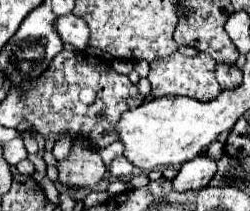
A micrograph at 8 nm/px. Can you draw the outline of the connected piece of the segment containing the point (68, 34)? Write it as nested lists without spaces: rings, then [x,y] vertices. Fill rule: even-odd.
[[[61,16],[55,22],[55,28],[65,44],[73,44],[77,50],[87,50],[87,38],[89,38],[89,26],[79,16]]]

